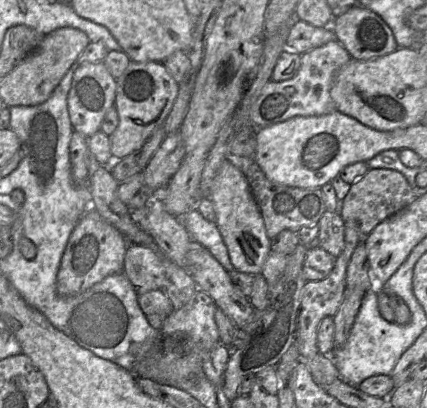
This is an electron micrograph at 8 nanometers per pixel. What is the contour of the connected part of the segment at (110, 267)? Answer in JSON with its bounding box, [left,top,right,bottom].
[57,211,129,297]

